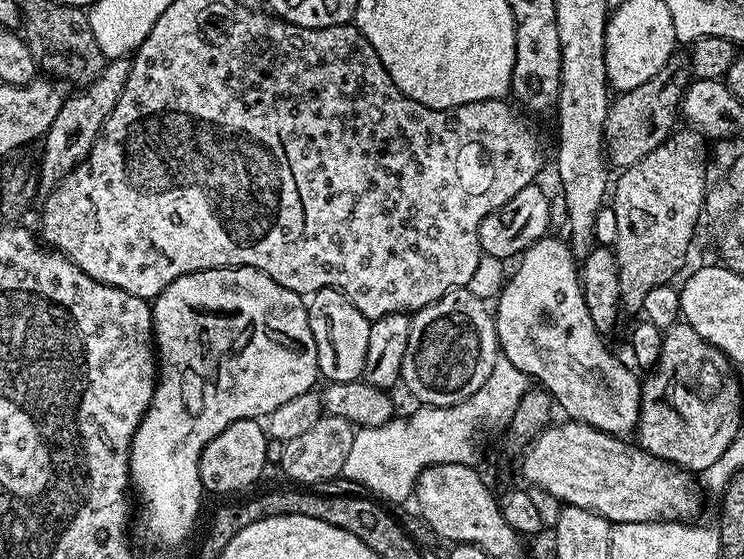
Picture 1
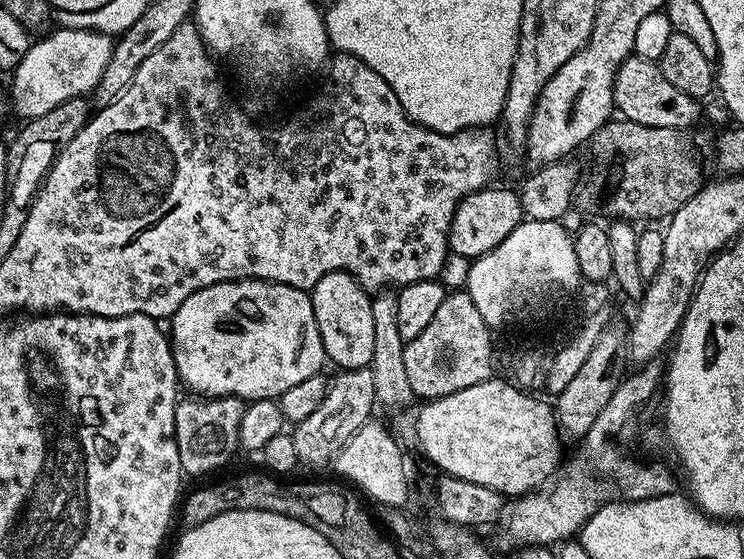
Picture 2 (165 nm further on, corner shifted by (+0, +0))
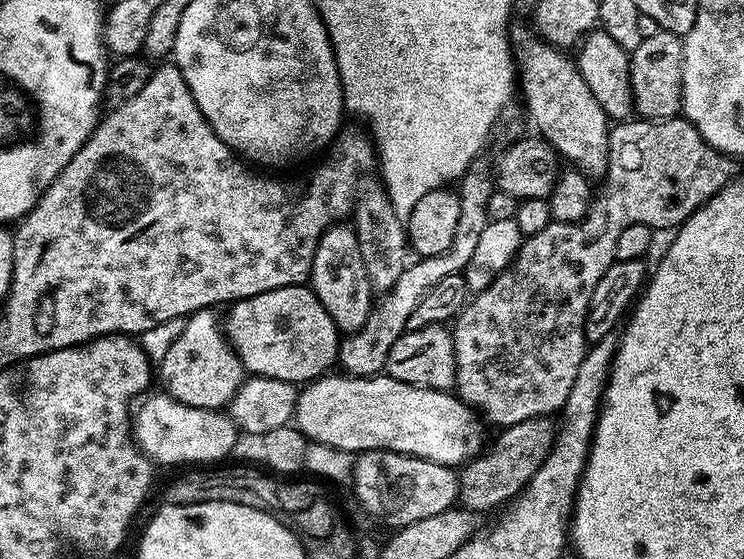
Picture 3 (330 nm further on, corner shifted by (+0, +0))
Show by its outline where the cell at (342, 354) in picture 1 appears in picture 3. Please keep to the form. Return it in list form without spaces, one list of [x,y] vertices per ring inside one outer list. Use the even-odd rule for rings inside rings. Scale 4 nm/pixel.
[[[339,228],[325,232],[320,239],[312,263],[310,287],[318,302],[322,302],[326,314],[330,314],[337,329],[344,334],[353,334],[359,332],[372,315],[374,291],[367,278],[355,231],[348,229],[347,232],[346,229]]]

